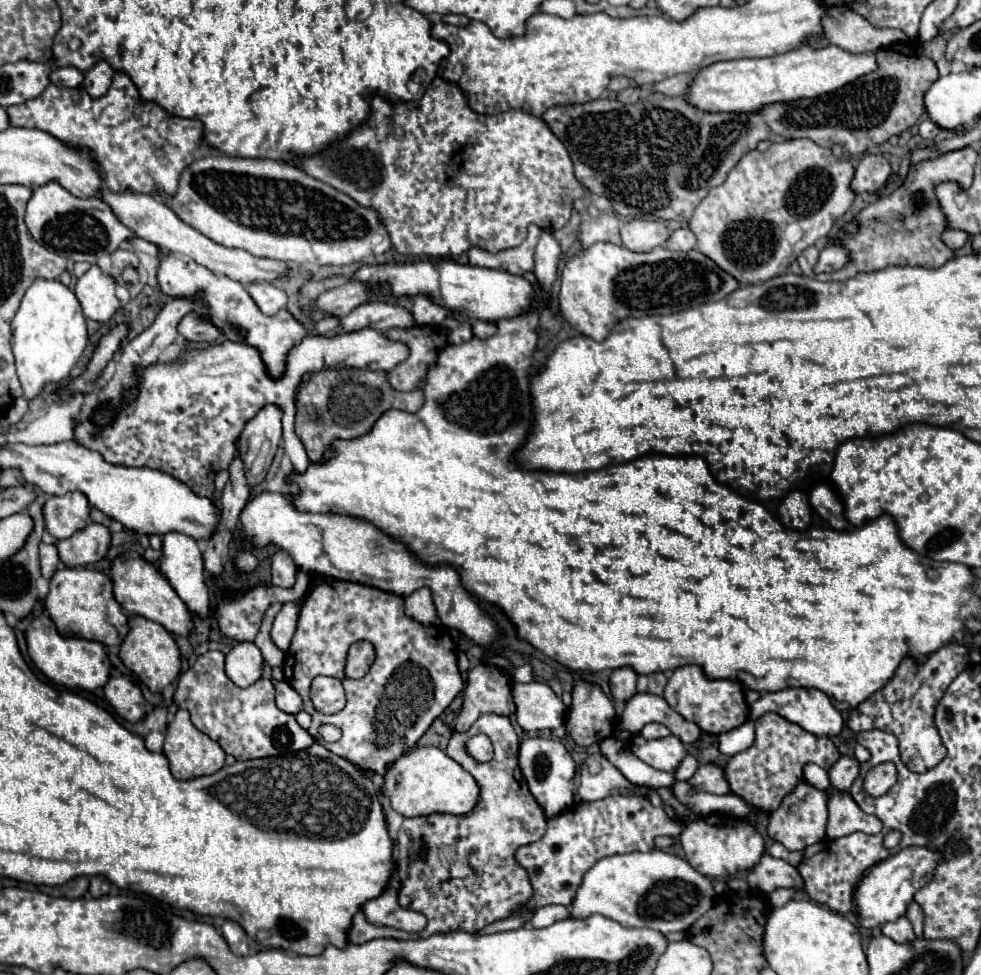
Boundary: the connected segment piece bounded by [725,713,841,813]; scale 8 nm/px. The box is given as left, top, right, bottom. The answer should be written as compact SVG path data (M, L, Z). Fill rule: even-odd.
M765 713L755 721L755 743L751 749L733 755L725 765L725 779L731 793L745 799L751 807L771 813L779 807L781 799L793 791L797 781L803 779L805 763L817 763L819 767L829 769L839 757L841 755L829 737L811 735L777 713Z

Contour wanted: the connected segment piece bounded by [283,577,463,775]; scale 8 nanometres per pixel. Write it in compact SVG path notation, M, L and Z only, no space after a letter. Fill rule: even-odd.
M311 577L289 657L291 665L283 663L285 681L301 695L305 711L313 717L309 733L315 741L331 753L359 765L363 771L377 771L379 775L385 773L387 765L415 747L435 717L439 717L463 689L463 679L457 669L457 643L449 635L449 629L421 625L405 615L403 597L361 583ZM357 641L369 641L375 649L375 661L359 681L345 677L347 651ZM317 675L335 677L343 683L347 695L343 711L333 715L315 711L309 699L309 687ZM381 701L381 717L375 717ZM323 723L337 725L341 739L327 743L317 733Z

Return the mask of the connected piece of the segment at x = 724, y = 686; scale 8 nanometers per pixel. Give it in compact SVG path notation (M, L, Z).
M685 665L671 673L669 683L665 687L665 701L671 709L675 709L679 715L683 715L687 721L693 721L701 727L701 731L719 735L727 733L739 725L743 725L749 719L749 707L743 697L743 687L739 683L719 679L709 681L701 667L697 665Z

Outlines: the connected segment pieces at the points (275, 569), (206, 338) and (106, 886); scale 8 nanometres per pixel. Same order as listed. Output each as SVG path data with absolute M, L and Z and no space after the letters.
M277 549L271 557L271 583L279 587L293 587L295 583L295 563L291 555L283 549Z
M185 315L181 321L179 321L179 327L177 327L179 335L183 335L187 341L193 341L193 343L213 343L219 339L219 329L213 327L203 315Z
M89 877L89 895L91 897L103 897L111 889L111 883L105 877Z

